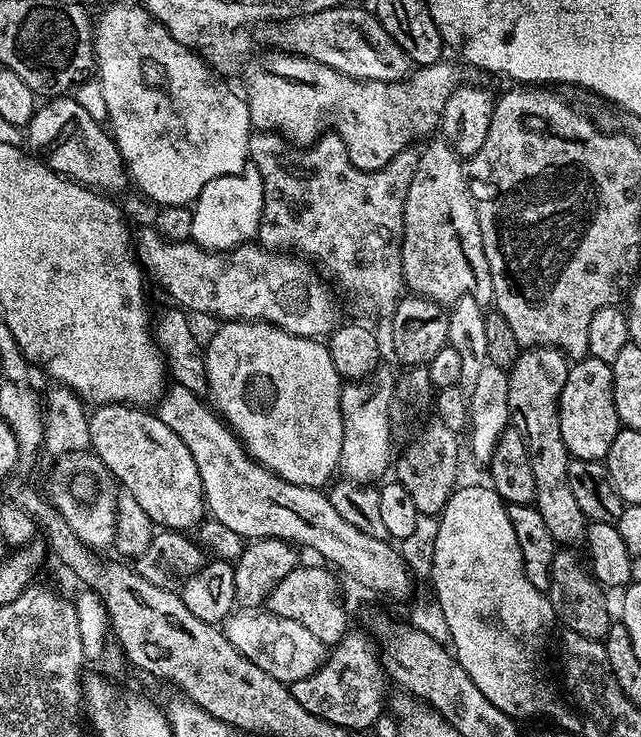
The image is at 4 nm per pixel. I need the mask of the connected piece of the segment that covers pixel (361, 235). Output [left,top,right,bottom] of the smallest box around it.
[248,130,420,314]

